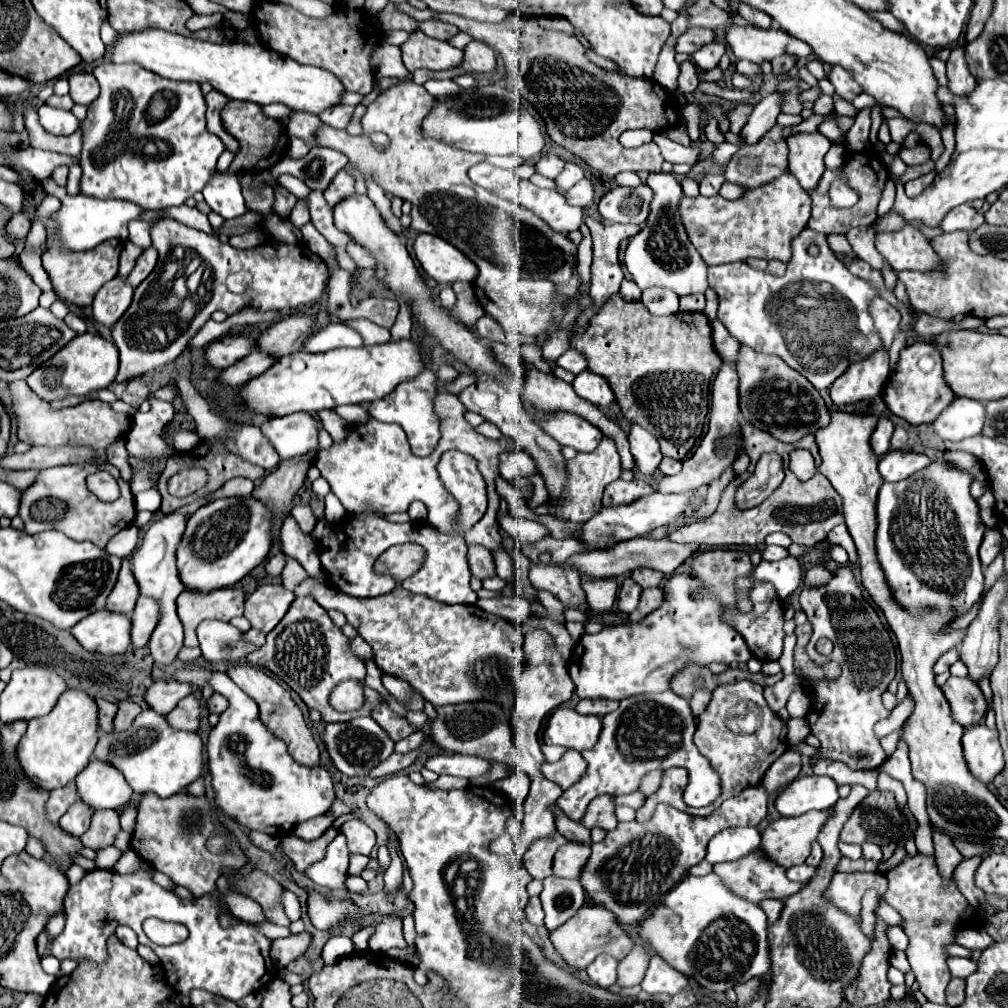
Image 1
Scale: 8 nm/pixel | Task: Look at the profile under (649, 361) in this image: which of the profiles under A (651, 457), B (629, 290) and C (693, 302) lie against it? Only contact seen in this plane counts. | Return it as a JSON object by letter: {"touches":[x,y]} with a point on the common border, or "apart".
{"A":{"touches":[651,434]},"B":{"touches":[627,301]},"C":{"touches":[690,311]}}

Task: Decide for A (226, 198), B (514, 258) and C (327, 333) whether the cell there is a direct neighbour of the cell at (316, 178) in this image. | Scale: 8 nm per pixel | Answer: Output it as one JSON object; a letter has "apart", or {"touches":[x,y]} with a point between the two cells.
{"A":"apart","B":{"touches":[335,150]},"C":"apart"}

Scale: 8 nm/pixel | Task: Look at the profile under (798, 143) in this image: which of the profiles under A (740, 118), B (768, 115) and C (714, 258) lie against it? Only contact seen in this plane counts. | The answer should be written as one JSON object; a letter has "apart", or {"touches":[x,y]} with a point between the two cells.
{"A":"apart","B":"apart","C":{"touches":[797,181]}}

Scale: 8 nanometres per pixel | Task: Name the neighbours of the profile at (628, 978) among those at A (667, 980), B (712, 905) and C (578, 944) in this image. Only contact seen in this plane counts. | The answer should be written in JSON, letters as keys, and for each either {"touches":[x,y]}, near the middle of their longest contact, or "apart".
{"A":{"touches":[646,970]},"B":{"touches":[645,945]},"C":{"touches":[629,951]}}

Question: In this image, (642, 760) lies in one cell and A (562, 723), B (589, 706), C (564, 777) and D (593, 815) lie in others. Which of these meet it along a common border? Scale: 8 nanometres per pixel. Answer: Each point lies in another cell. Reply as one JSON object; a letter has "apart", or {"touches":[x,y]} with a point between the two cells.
{"A":{"touches":[597,737]},"B":{"touches":[611,711]},"C":{"touches":[582,774]},"D":{"touches":[592,800]}}

